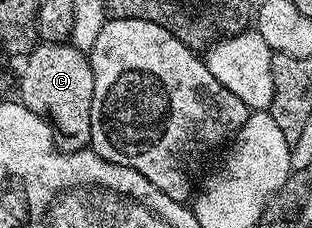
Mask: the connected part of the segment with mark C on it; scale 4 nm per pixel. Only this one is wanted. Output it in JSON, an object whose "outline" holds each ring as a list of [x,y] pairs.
{"outline":[[[51,41],[38,44],[24,58],[25,66],[21,69],[21,94],[19,100],[32,113],[44,117],[58,134],[65,136],[66,150],[83,149],[89,145],[91,135],[91,99],[95,95],[95,75],[89,65],[86,54],[80,53],[72,43]]]}

